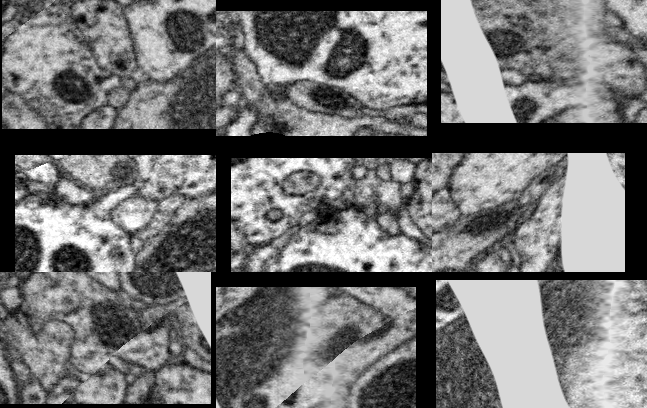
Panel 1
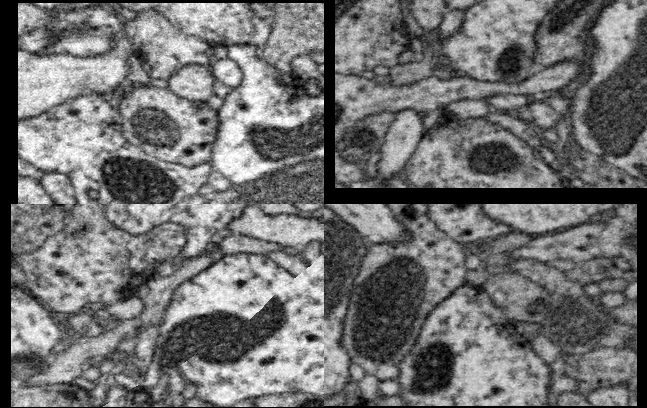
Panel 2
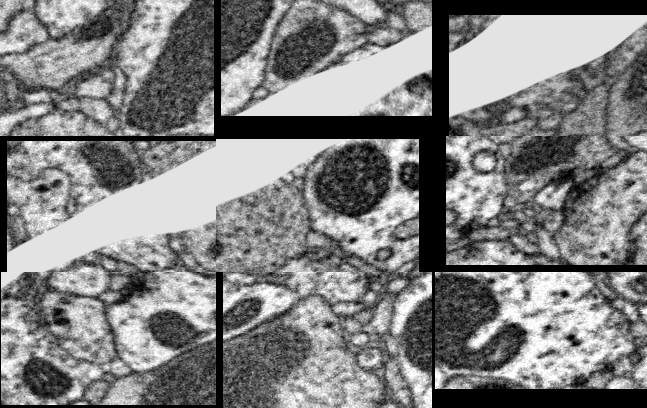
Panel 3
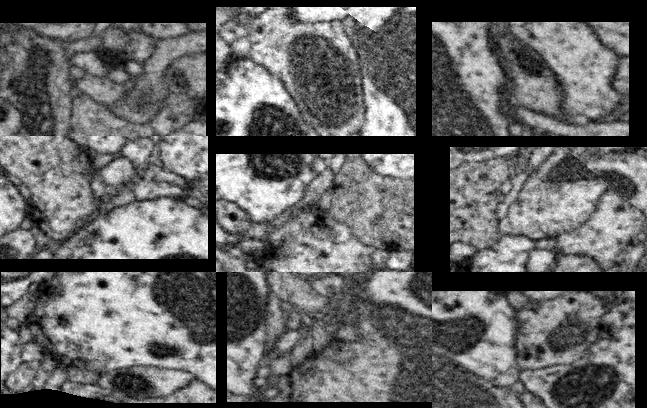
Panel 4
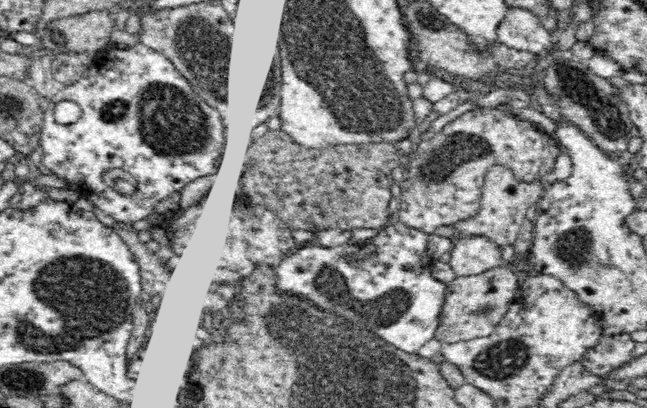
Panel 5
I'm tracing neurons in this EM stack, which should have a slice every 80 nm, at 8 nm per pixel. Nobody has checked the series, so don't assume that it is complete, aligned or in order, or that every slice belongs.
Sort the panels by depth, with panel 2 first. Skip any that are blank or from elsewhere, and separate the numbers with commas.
2, 4, 5, 3, 1

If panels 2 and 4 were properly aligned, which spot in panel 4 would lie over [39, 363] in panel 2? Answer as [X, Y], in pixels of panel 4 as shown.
[376, 326]

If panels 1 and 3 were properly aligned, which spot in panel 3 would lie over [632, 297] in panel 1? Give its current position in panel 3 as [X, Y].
[337, 351]

